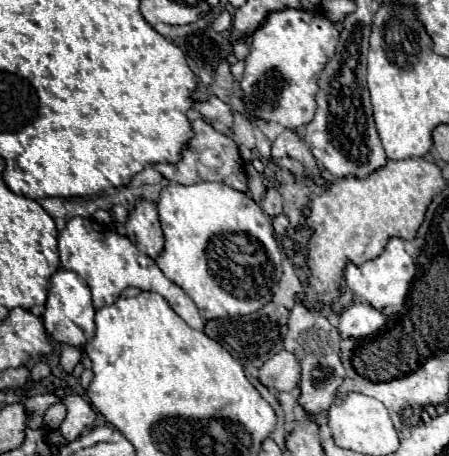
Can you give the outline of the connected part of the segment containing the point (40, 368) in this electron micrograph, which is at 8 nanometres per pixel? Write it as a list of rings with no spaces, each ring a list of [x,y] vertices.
[[[40,361],[40,363],[34,363],[34,367],[32,367],[32,375],[30,375],[30,381],[32,381],[32,383],[38,383],[38,381],[50,377],[50,375],[52,375],[50,367],[48,367],[46,363]]]

